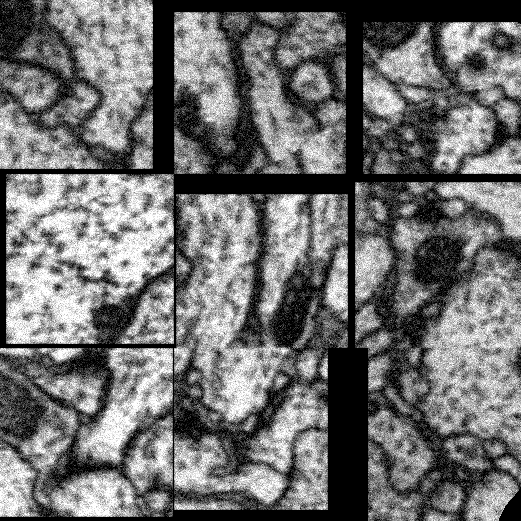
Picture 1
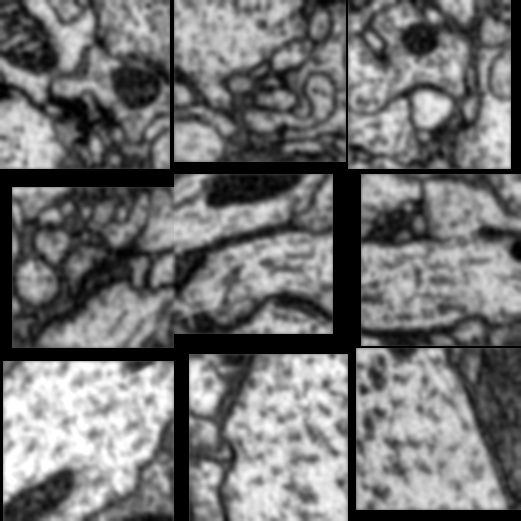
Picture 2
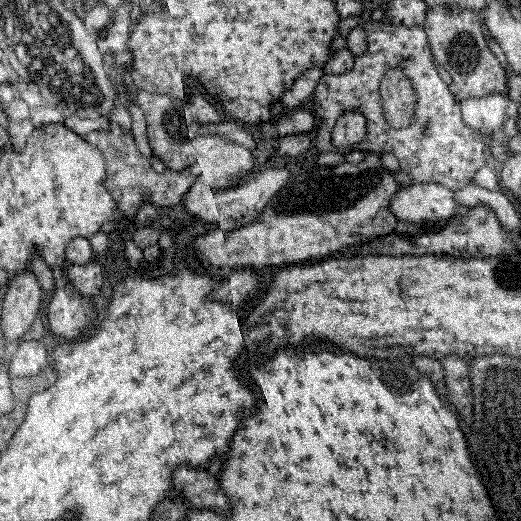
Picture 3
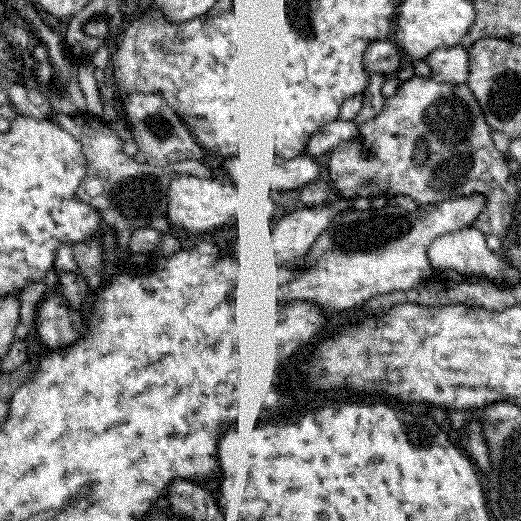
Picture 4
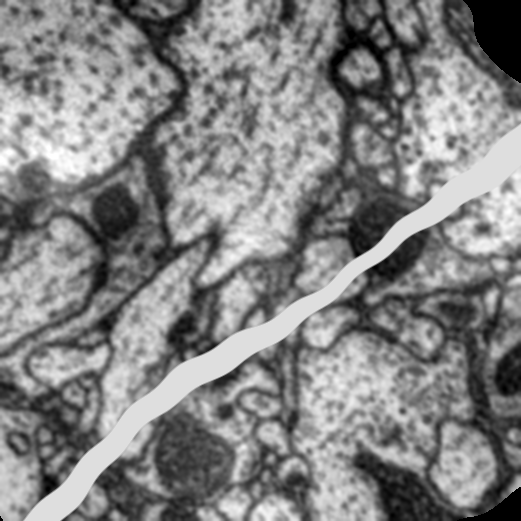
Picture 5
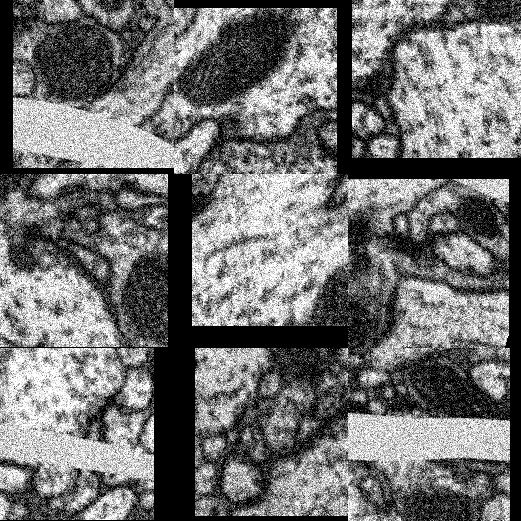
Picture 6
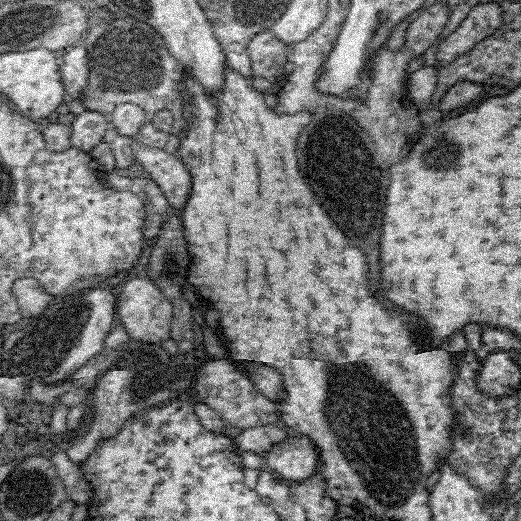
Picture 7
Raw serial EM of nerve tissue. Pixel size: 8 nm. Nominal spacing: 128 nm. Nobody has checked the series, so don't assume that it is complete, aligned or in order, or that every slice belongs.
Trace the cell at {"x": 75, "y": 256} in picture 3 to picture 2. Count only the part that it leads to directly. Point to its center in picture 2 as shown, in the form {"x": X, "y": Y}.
{"x": 51, "y": 217}

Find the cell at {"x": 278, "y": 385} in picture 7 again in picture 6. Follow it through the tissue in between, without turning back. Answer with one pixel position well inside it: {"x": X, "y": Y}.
{"x": 311, "y": 425}

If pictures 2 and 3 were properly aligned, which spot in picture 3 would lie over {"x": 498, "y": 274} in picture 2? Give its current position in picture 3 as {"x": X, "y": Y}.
{"x": 488, "y": 301}

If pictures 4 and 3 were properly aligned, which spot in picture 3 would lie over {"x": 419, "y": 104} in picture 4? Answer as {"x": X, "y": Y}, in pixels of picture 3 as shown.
{"x": 383, "y": 54}

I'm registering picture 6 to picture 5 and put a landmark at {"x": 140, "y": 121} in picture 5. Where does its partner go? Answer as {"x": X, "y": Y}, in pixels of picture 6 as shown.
{"x": 436, "y": 36}

